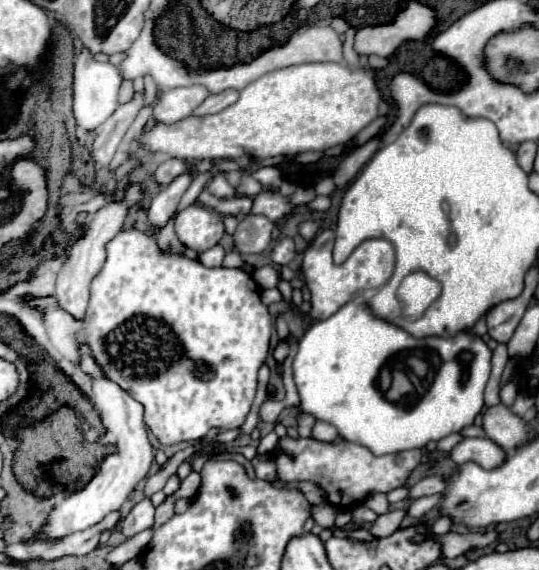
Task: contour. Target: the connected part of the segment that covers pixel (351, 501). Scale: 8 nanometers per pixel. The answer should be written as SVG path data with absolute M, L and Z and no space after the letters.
M285 437L279 441L283 449L293 455L277 455L277 475L279 483L289 483L289 481L313 481L327 493L327 501L337 507L337 509L347 509L357 503L361 503L365 497L371 493L389 493L409 479L411 471L417 467L421 461L421 451L411 449L411 451L401 451L395 455L373 455L367 447L349 443L349 441L337 441L337 443L321 443L315 439L291 439Z

